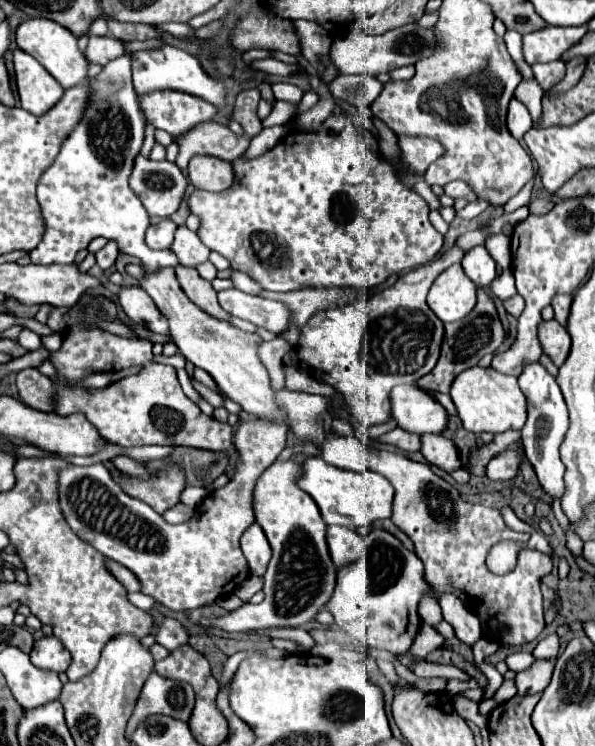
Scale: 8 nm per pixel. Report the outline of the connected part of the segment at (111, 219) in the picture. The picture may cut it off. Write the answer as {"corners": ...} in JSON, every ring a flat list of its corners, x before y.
{"corners":[[131,51,123,59,107,63,91,81,95,83,95,93,81,125,65,139,55,163,39,179,37,201,43,209,47,229,29,257,41,265,73,263,75,253,85,249,93,237,105,237,115,239,121,253,141,259,151,271,177,267,179,261,171,249,153,251,145,245,150,218,127,181,133,159,145,139,145,117,131,85]]}

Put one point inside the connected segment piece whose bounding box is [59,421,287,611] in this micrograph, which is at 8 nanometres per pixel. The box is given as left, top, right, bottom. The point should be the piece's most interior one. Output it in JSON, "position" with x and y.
{"position":[183,566]}

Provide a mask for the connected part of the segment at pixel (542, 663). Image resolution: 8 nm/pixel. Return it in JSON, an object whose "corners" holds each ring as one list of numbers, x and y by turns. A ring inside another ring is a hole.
{"corners":[[537,659,529,669,517,673,515,677,517,693,529,695,543,691,553,677,553,669,555,669,555,659]]}

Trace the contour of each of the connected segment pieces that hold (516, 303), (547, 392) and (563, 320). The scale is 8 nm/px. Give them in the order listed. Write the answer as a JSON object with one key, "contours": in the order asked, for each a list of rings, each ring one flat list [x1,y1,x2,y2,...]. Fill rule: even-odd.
{"contours":[[[515,295,515,297,507,299,507,301,503,301,503,305,505,305,505,309,507,309,507,313,509,313,509,315,519,317,519,315,521,315,521,311,523,311,523,307,525,307,525,301,523,301,523,297,521,297,521,295]],[[527,363,523,365,521,375,517,377,521,391,527,395,529,399,529,407,527,407,527,423,521,429,523,435,523,447,527,453,527,459,531,461,531,465,535,467,535,473,539,477,539,483,543,485,543,489,551,495,551,497,561,497,563,489,563,473,565,473,565,465,559,457,559,447,563,443,563,437,567,433,569,427,569,413,565,407,565,399,561,395,561,389,557,387,557,381,553,375,547,373,547,369,539,363]],[[557,295,557,299,553,299,553,309,555,309,555,319,561,325,567,325,567,317,569,317,569,309,571,309,571,299,573,295]]]}

